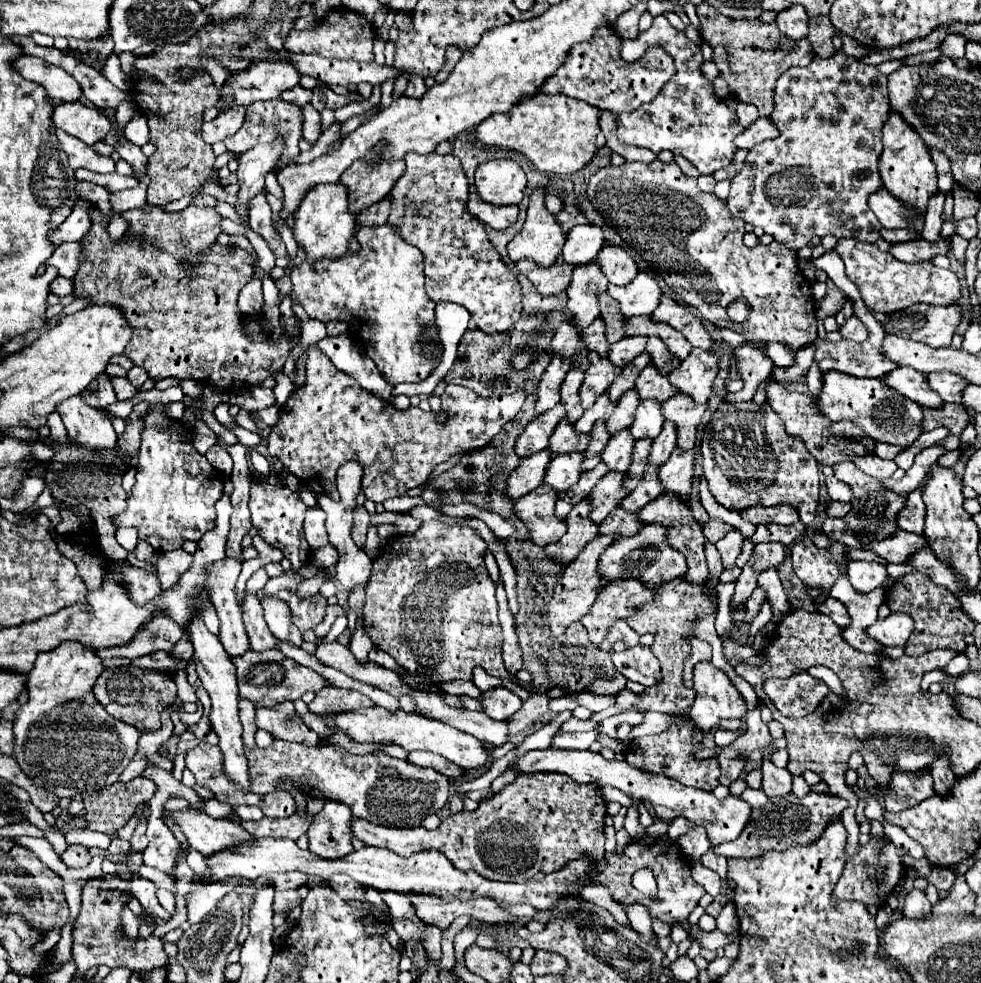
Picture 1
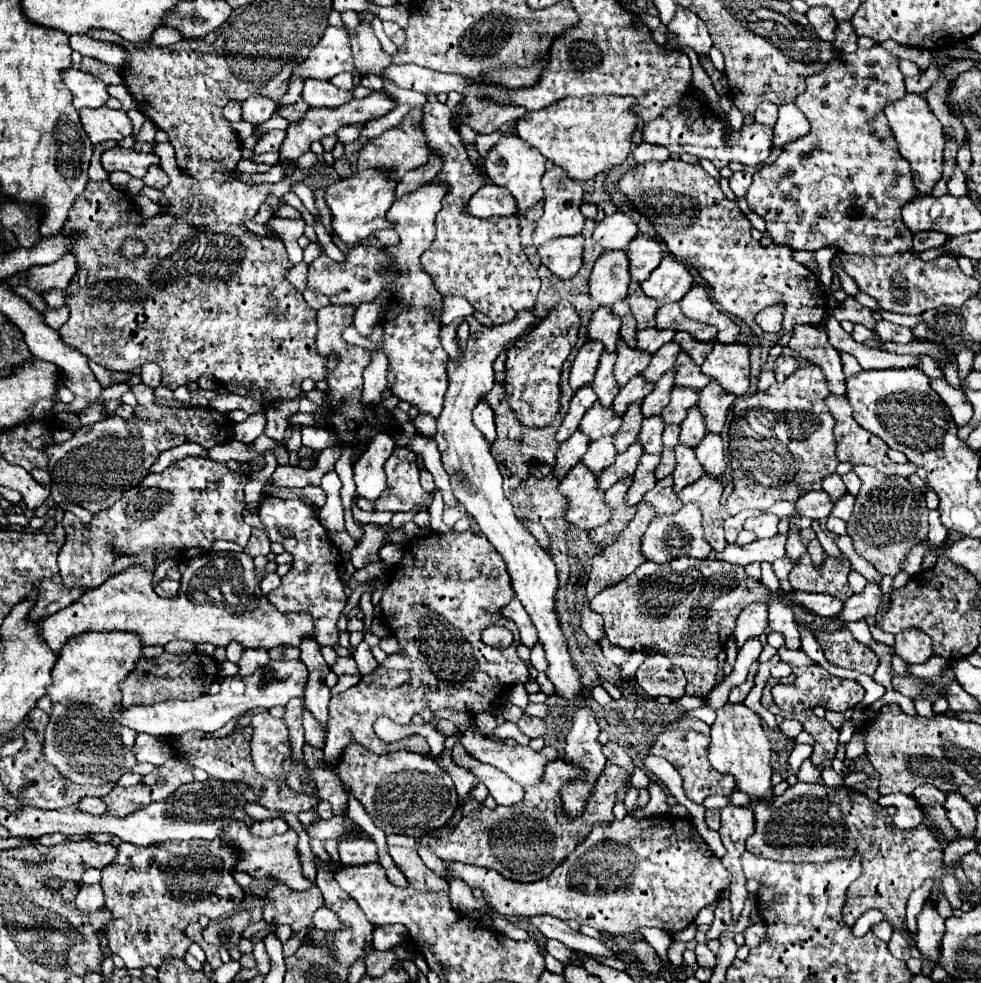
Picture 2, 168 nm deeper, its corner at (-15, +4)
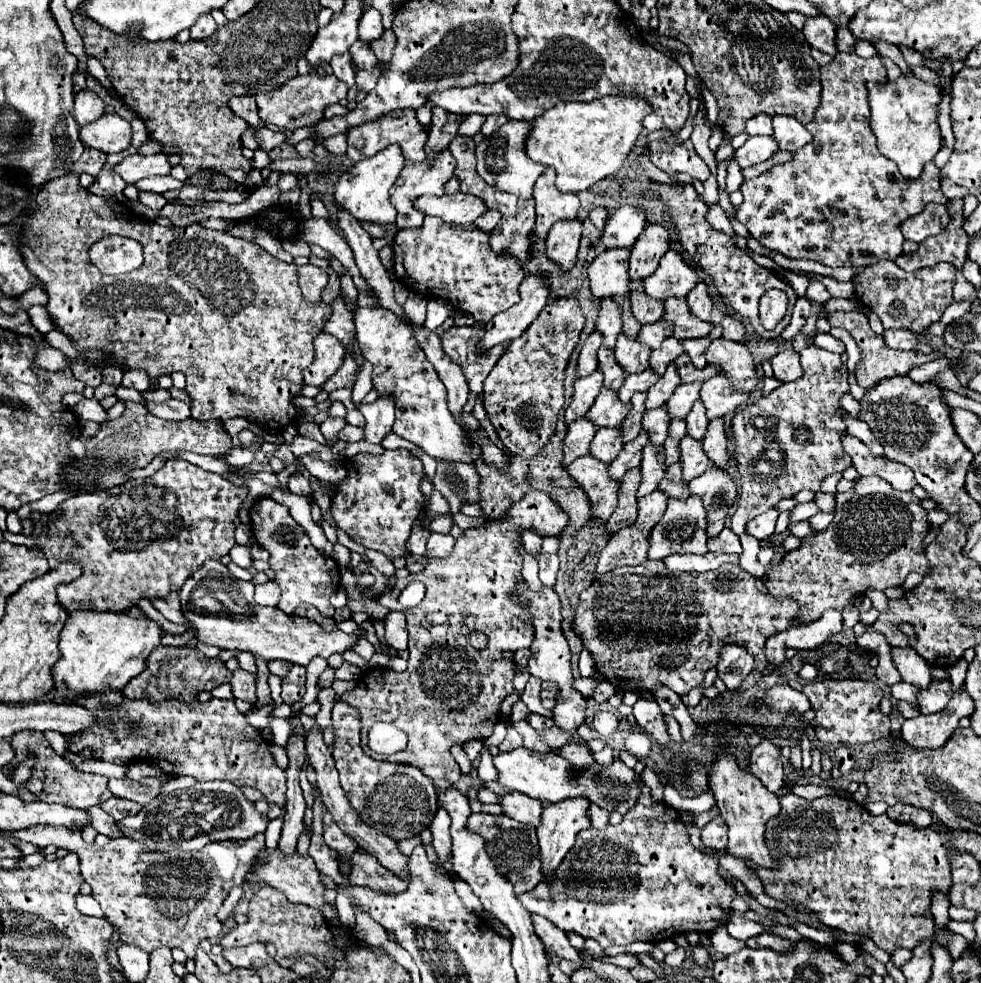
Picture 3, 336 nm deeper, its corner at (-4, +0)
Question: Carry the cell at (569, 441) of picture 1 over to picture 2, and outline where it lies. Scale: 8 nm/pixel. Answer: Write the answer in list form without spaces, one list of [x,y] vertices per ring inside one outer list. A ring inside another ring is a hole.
[[[594,402],[584,414],[578,430],[584,432],[584,436],[588,436],[588,440],[592,442],[604,436],[614,436],[618,428],[620,428],[620,418],[610,408],[604,408],[598,402]]]

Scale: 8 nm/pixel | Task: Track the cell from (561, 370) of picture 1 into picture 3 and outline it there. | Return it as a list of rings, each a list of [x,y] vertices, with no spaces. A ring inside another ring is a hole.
[[[597,330],[585,340],[581,354],[579,354],[579,364],[577,364],[579,376],[589,376],[591,372],[597,370],[597,350],[599,350],[601,342],[603,342],[603,336]]]

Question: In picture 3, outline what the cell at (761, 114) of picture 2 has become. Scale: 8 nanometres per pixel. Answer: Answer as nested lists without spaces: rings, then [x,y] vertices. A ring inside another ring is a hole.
[[[759,114],[759,116],[751,118],[751,120],[747,122],[747,134],[749,134],[749,136],[753,136],[753,134],[767,134],[767,136],[771,136],[771,134],[773,134],[771,116]]]

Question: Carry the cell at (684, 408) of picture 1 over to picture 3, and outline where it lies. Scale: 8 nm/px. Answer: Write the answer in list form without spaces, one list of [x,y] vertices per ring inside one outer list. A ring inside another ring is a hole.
[[[725,374],[713,376],[707,380],[701,388],[701,400],[705,402],[707,408],[707,418],[719,418],[727,416],[739,408],[743,408],[749,400],[749,392],[737,392],[733,390],[733,384]]]

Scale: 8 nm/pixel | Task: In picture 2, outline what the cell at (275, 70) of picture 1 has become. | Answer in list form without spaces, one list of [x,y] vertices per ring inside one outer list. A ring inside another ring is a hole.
[[[328,26],[320,42],[312,48],[310,56],[296,66],[292,72],[292,80],[296,78],[314,78],[314,80],[330,80],[340,72],[352,72],[354,60],[350,54],[350,40],[346,28]]]

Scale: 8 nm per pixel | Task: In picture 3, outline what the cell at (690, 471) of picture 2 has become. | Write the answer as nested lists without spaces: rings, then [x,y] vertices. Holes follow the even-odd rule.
[[[685,436],[681,440],[681,464],[683,464],[683,478],[687,482],[701,476],[711,466],[709,458],[705,458],[705,452],[701,448],[701,440],[693,440],[691,436]]]

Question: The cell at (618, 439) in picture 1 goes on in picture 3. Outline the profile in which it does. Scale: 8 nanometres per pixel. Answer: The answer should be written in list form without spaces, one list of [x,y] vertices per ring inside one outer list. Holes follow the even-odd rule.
[[[665,404],[661,408],[653,408],[653,410],[645,412],[643,430],[649,432],[653,444],[663,444],[665,442],[665,436],[667,436],[667,430],[669,430],[669,420],[671,418],[669,418],[669,412],[667,412]]]

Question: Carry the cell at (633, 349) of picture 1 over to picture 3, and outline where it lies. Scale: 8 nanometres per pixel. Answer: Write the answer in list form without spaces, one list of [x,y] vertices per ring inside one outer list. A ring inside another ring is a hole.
[[[657,320],[653,324],[645,324],[639,334],[639,342],[647,344],[649,348],[659,348],[661,342],[673,334],[673,326],[667,320]]]

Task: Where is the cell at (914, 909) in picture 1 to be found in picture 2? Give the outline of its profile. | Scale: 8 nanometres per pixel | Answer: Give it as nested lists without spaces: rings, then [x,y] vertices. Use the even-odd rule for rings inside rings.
[[[926,900],[922,912],[918,914],[918,934],[916,934],[918,950],[926,958],[936,960],[940,956],[938,950],[940,950],[942,934],[944,934],[944,918],[938,914],[936,904]]]

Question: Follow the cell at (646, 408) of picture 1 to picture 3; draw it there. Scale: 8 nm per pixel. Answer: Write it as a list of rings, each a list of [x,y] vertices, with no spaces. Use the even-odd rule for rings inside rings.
[[[691,382],[691,384],[681,384],[671,400],[667,402],[669,406],[669,416],[671,418],[685,418],[691,412],[693,402],[699,398],[699,390],[701,390],[701,382]]]

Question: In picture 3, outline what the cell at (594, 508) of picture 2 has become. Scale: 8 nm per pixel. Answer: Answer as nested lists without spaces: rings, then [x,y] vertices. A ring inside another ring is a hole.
[[[587,454],[569,464],[567,470],[589,496],[595,518],[609,520],[609,516],[617,508],[617,490],[619,490],[619,480],[613,480],[609,476],[609,464],[599,462],[597,458]]]

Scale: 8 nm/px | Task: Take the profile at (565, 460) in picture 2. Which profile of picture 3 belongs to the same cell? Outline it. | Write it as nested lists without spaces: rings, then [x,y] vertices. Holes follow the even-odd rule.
[[[581,418],[581,420],[575,420],[573,424],[569,424],[569,432],[563,442],[565,466],[569,466],[575,458],[585,456],[589,452],[589,444],[591,444],[595,432],[597,432],[597,426],[587,418]]]

